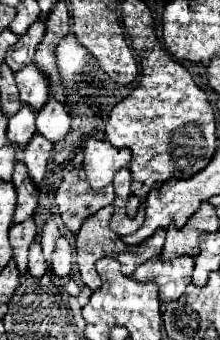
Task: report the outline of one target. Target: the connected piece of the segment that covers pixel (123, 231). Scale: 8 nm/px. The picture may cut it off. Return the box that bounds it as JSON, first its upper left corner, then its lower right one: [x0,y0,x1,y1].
[111,207,143,235]

